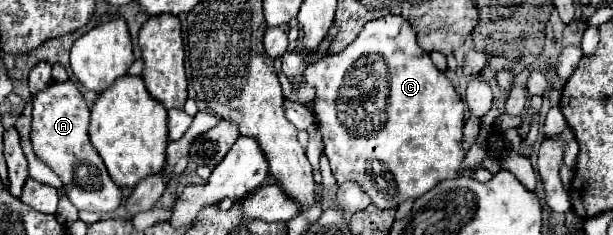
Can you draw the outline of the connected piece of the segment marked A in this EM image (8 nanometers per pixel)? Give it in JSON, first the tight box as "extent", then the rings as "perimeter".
{"extent":[31,80,123,212],"perimeter":[[[67,80],[61,84],[51,84],[47,90],[39,92],[33,100],[33,128],[31,142],[39,160],[53,168],[65,184],[65,192],[77,210],[97,210],[113,212],[123,202],[123,190],[109,178],[105,164],[89,142],[89,108],[81,96],[75,82]]]}

